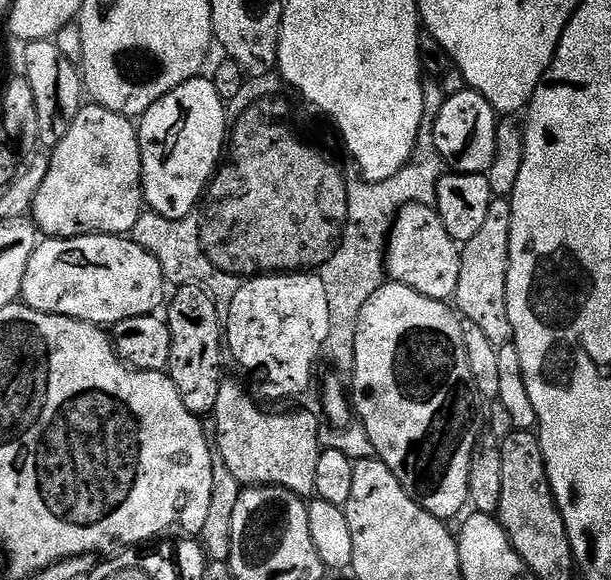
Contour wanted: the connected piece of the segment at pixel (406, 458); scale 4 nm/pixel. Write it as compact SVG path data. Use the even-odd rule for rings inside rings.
M384 282L383 286L377 289L377 293L373 293L373 297L369 297L369 301L365 301L365 305L361 309L357 325L357 345L353 352L353 358L355 370L349 375L349 379L351 379L349 398L358 422L362 423L365 433L369 433L369 441L373 441L373 449L378 459L385 465L389 465L393 477L397 477L397 481L401 481L405 493L409 493L409 497L413 501L417 501L417 505L424 507L430 515L444 521L462 516L464 514L463 506L466 508L469 503L467 497L469 493L469 456L473 454L473 445L477 445L477 437L481 434L481 411L479 415L480 400L477 398L473 373L469 373L469 361L465 361L465 341L463 340L463 323L460 316L446 302L422 296L421 293L407 288L403 283Z

